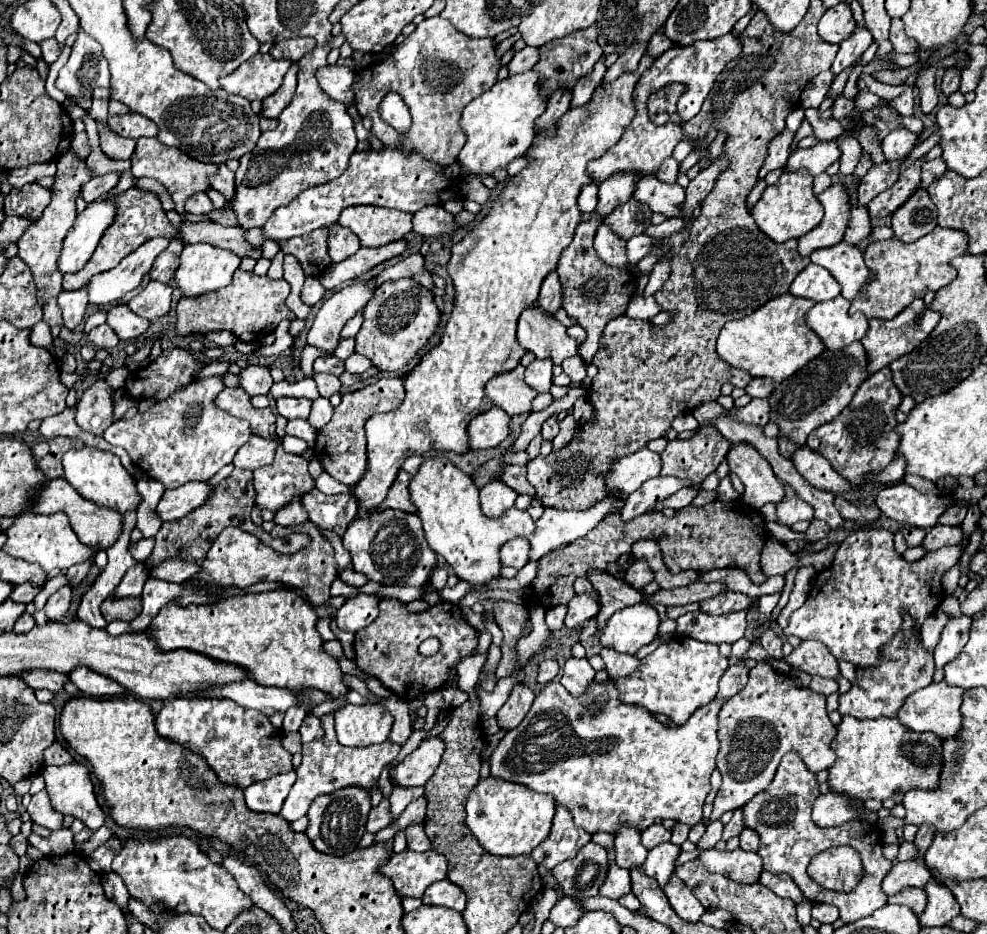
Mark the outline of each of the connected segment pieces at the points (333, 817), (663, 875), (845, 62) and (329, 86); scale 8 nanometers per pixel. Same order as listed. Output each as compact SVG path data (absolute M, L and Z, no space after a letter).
M342 788L328 796L318 796L308 812L308 828L304 834L310 838L312 846L322 854L332 856L344 856L358 848L358 842L362 840L362 834L366 830L366 818L370 812L370 794L362 788Z
M664 842L664 844L658 844L656 848L652 848L648 852L648 858L644 862L644 874L654 878L662 888L666 886L666 882L670 880L670 876L674 874L674 864L676 864L676 858L680 854L680 848L674 846L672 842Z
M856 26L854 34L840 44L840 50L838 50L838 54L836 54L834 62L832 62L830 72L834 74L834 78L838 78L838 74L842 70L848 70L850 66L854 66L870 44L872 44L872 36L870 36L868 28Z
M328 66L328 68L320 68L318 70L318 82L320 88L334 100L342 102L347 108L347 112L353 120L360 117L356 106L353 103L354 92L352 92L352 84L356 80L356 74L352 68L348 66Z

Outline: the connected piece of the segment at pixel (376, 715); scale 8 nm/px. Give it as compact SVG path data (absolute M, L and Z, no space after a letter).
M348 704L334 714L338 742L344 746L372 746L388 740L392 716L382 704Z

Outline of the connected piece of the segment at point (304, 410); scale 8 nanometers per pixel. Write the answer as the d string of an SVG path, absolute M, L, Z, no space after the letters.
M276 398L278 414L292 420L292 418L308 418L310 414L310 400L308 398Z

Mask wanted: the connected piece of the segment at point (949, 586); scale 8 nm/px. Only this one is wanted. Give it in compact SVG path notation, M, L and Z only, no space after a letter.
M956 562L950 570L946 570L944 572L944 576L942 576L942 588L944 588L944 592L946 594L952 594L956 588L958 588L958 578L960 578L960 562Z

